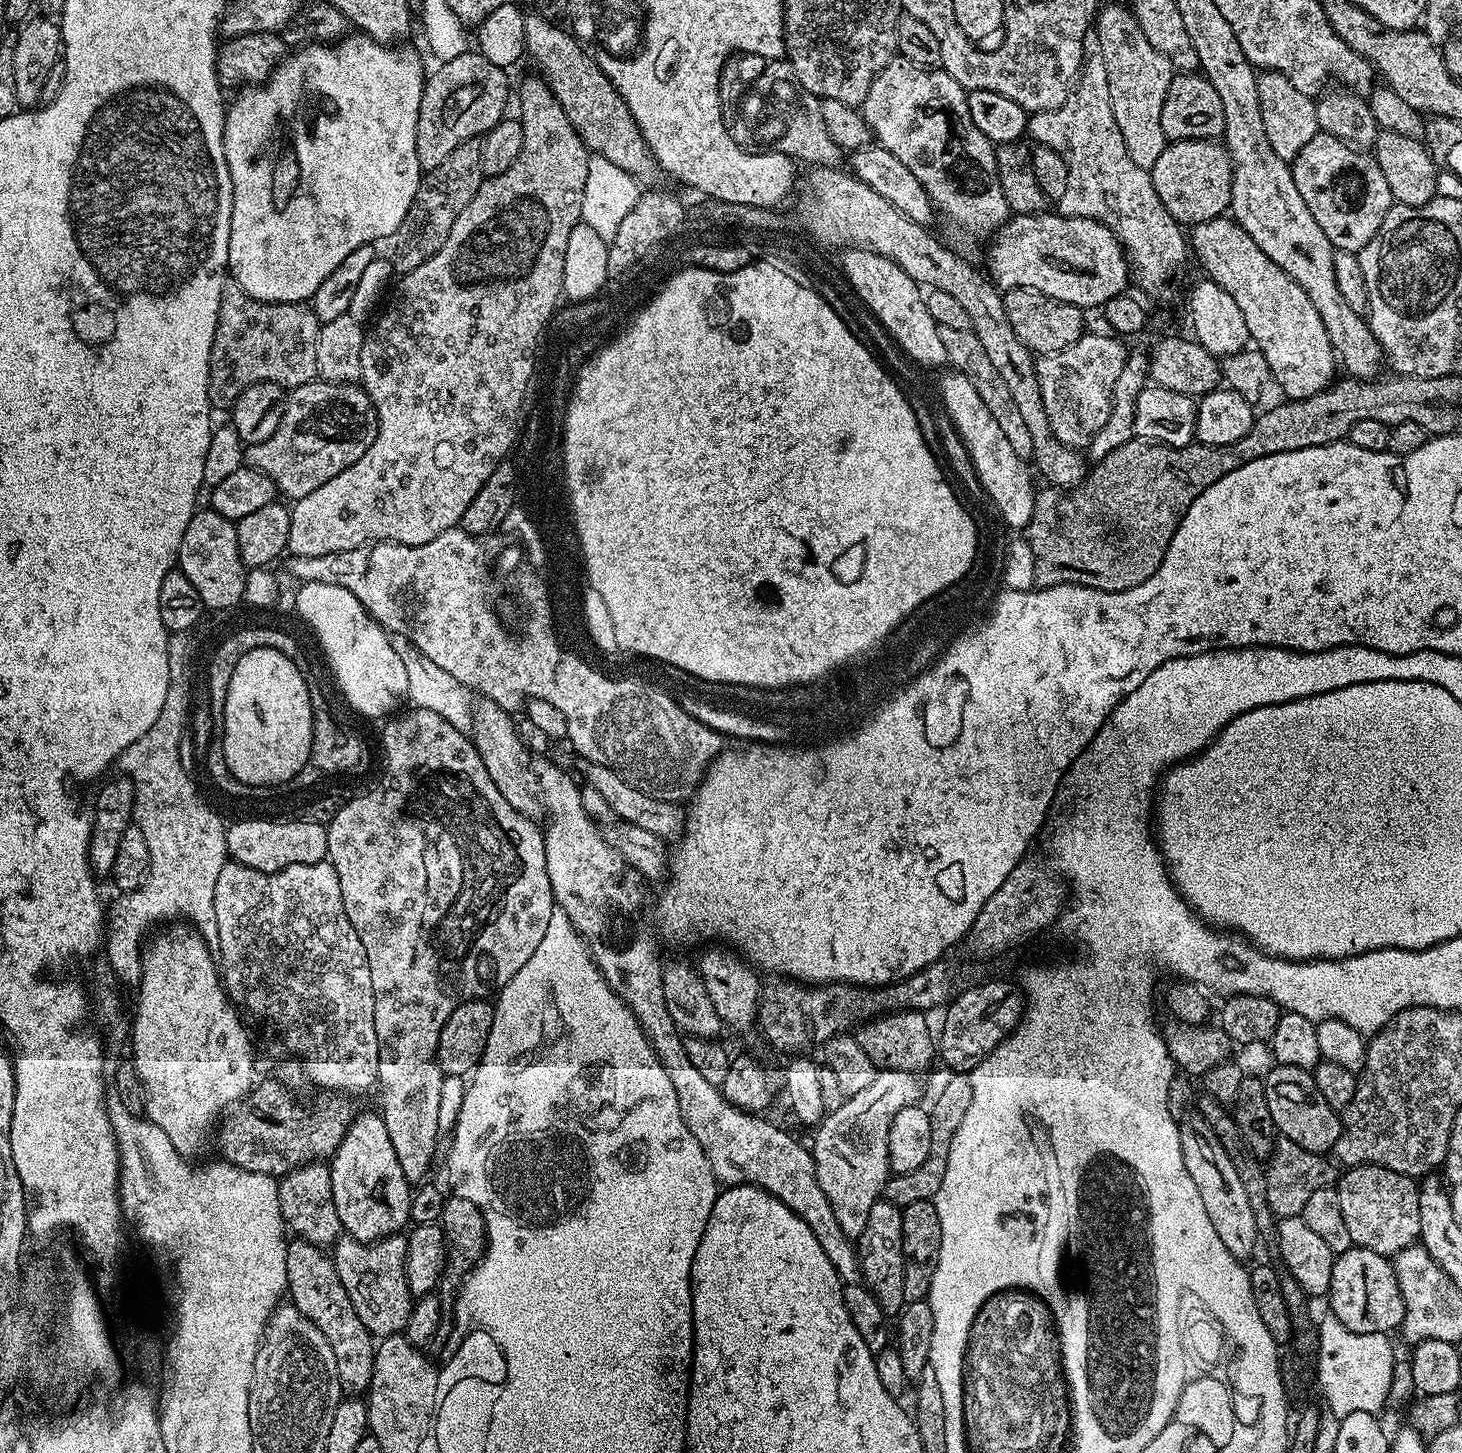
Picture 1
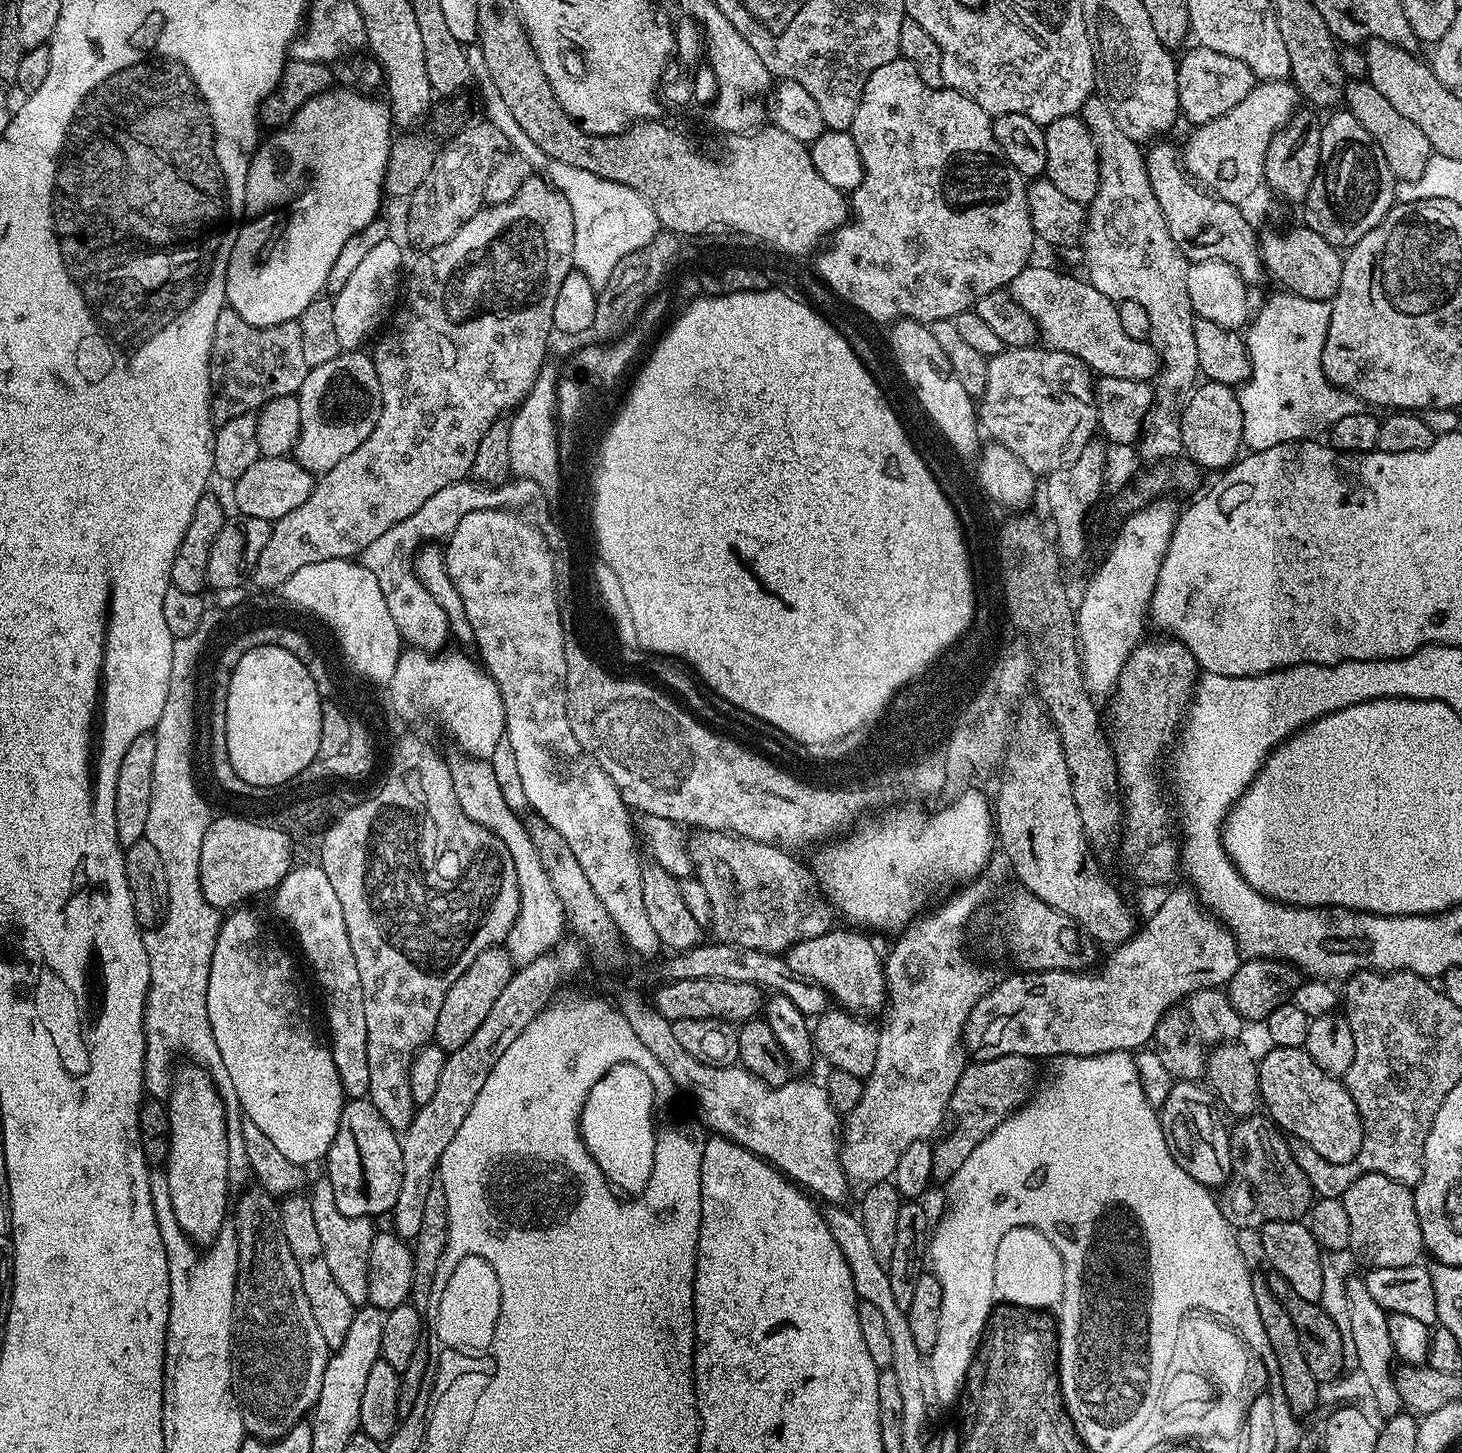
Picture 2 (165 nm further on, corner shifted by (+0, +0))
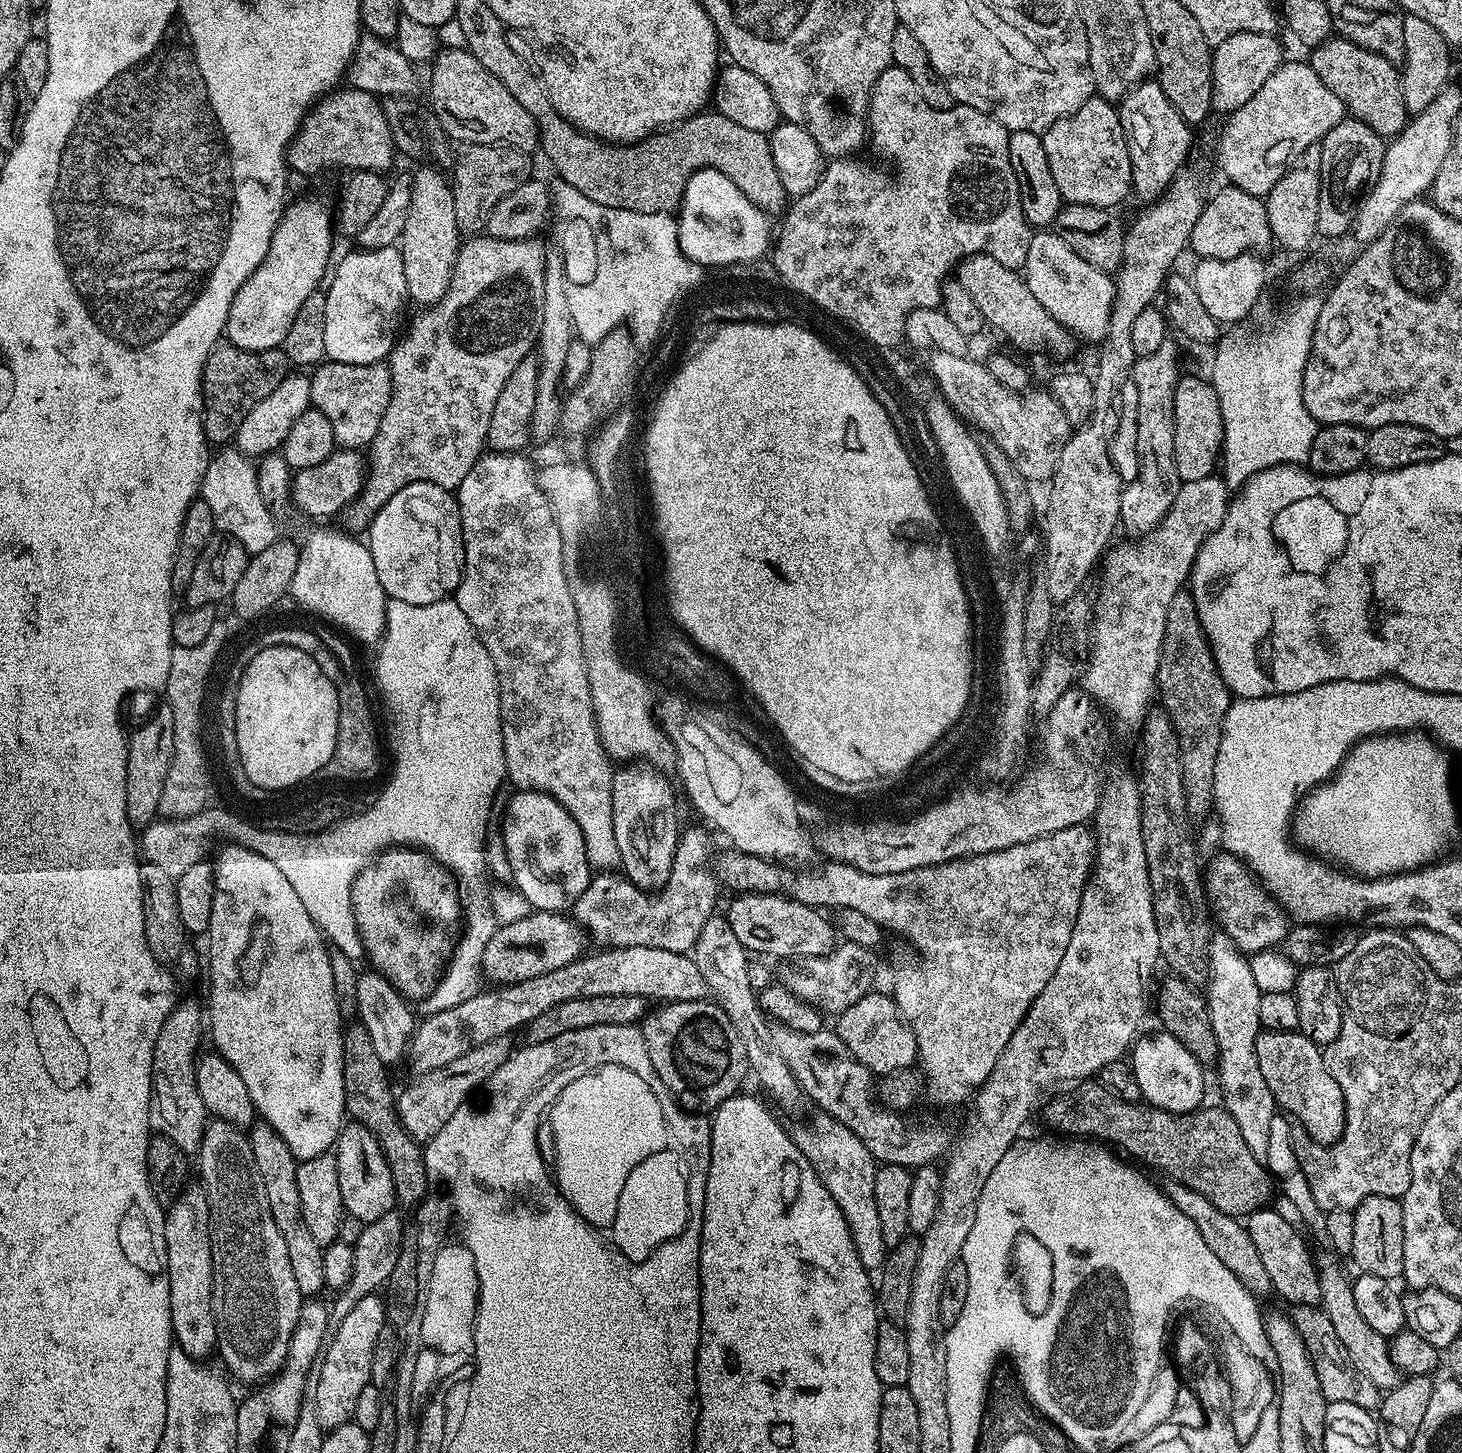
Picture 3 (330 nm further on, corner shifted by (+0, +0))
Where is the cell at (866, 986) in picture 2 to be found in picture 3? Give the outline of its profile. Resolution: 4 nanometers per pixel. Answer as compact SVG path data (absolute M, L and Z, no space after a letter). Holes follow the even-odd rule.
M746 892L735 897L736 900L726 911L726 917L735 937L749 953L761 952L764 956L781 956L781 961L790 961L793 957L824 956L838 944L838 932L832 929L832 924L823 916L823 911L813 905L803 904L787 894L774 892Z

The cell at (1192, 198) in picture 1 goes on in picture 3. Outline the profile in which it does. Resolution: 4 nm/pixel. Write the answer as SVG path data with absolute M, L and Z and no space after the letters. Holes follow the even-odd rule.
M1290 60L1281 63L1280 68L1274 70L1274 74L1266 78L1266 82L1262 82L1258 94L1254 94L1254 98L1250 98L1246 106L1242 106L1227 117L1228 122L1220 134L1220 145L1216 148L1220 172L1228 179L1225 181L1231 187L1246 190L1246 194L1267 197L1274 182L1285 176L1292 163L1306 150L1317 147L1324 136L1330 134L1330 130L1334 130L1334 126L1338 126L1338 122L1346 116L1342 98L1338 98L1338 94L1333 94L1323 84L1322 78L1314 74L1311 63L1299 64L1296 60Z

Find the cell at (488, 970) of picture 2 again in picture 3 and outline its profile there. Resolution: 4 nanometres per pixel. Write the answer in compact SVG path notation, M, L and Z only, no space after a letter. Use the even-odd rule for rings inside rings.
M529 911L517 920L508 920L497 927L496 932L482 950L480 963L483 975L489 976L496 986L526 982L550 974L550 970L562 970L570 962L585 955L586 933L571 915L564 912Z

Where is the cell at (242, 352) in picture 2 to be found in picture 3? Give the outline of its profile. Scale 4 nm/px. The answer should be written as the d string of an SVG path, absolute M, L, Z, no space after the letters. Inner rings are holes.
M227 342L215 344L206 358L200 381L200 394L204 398L204 436L209 445L224 446L235 441L242 418L246 418L266 394L274 394L278 382L289 374L288 356L280 348L251 352Z

